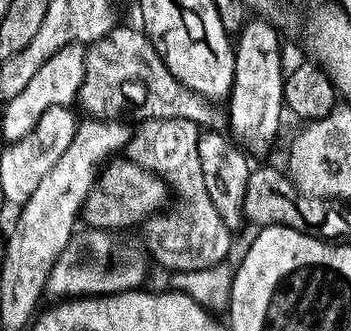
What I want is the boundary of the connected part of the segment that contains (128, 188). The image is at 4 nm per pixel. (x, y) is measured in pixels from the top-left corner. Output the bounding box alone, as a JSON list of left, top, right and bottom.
[82,155,170,231]

